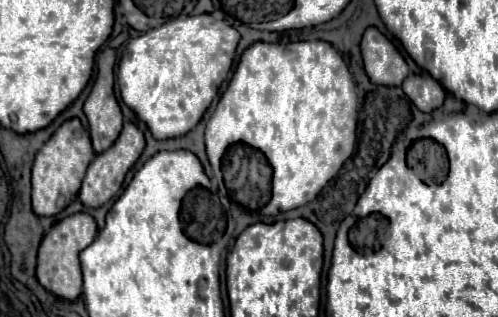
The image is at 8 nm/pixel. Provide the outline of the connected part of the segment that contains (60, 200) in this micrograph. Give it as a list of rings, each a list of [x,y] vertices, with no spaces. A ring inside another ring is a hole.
[[[80,120],[64,122],[56,134],[40,148],[32,166],[32,210],[36,216],[56,216],[62,212],[72,196],[78,194],[80,184],[84,180],[86,168],[94,158],[94,150],[90,144],[88,132],[82,128]]]

